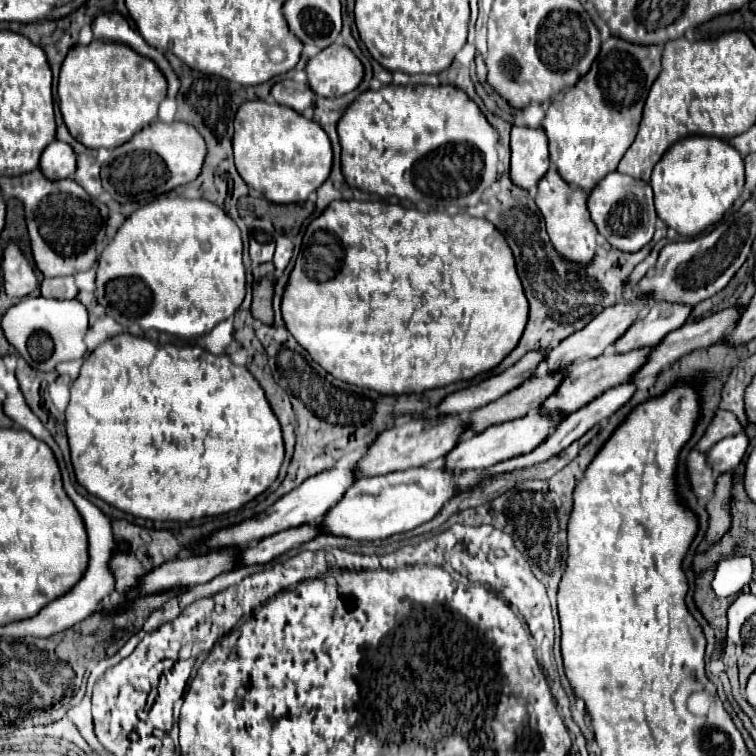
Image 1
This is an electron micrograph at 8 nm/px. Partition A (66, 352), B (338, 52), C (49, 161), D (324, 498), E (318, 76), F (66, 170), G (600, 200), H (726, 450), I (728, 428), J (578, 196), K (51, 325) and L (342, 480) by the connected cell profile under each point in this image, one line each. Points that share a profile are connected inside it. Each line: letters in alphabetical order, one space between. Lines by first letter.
A K
B E
C F
D L
G
H
I
J

